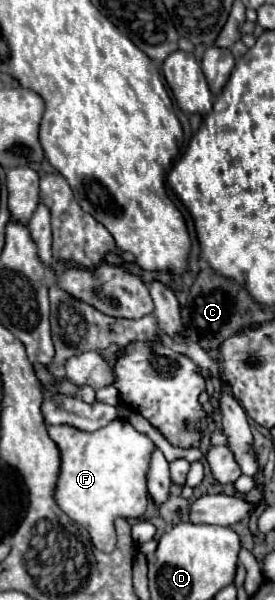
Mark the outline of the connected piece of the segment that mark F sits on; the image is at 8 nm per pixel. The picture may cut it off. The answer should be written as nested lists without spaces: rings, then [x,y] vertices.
[[[122,418],[96,432],[82,432],[72,426],[48,426],[48,436],[58,444],[62,456],[62,468],[54,490],[58,508],[88,530],[92,544],[100,552],[112,552],[116,546],[114,520],[140,520],[146,512],[146,470],[154,442],[146,434],[136,432]]]

